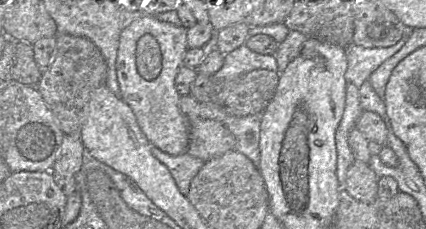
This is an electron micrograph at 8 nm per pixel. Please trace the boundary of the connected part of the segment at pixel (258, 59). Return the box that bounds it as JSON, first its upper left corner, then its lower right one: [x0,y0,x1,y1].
[214,45,278,80]

